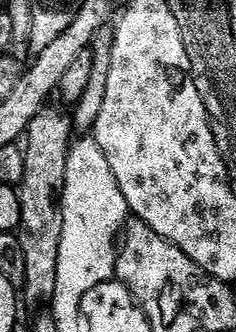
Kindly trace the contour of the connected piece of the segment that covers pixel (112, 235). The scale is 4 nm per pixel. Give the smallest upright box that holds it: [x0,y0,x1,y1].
[51,136,130,316]

